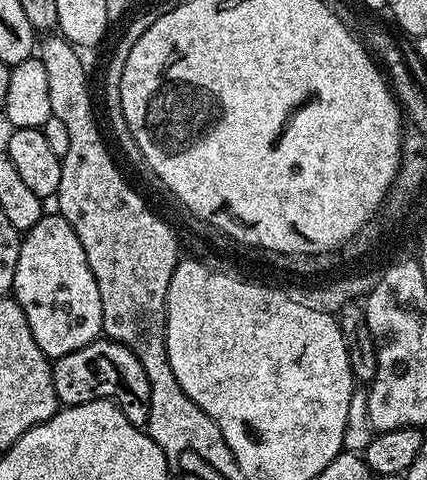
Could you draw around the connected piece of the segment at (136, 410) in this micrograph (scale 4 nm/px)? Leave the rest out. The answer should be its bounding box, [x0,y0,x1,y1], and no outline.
[52,336,151,428]

